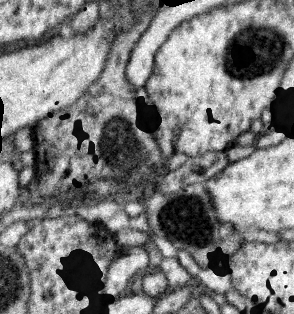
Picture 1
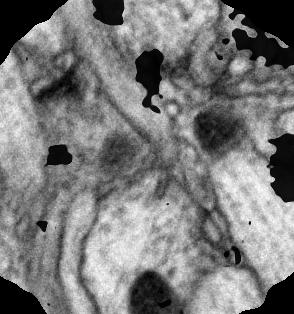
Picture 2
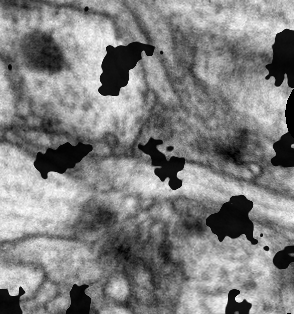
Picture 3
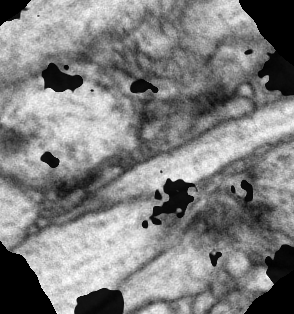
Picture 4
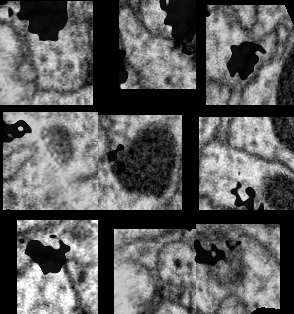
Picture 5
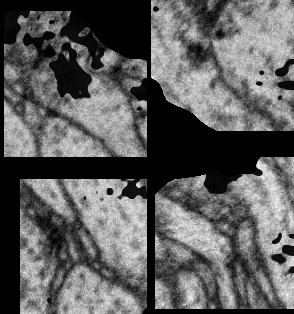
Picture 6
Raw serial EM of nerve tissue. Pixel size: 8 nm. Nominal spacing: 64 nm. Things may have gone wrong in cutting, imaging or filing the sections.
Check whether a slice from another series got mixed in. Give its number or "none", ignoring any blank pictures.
5

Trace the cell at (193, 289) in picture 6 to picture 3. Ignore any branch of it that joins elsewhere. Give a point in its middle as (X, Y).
(212, 60)

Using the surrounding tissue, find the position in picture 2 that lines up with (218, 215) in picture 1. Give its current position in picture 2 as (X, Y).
(238, 156)

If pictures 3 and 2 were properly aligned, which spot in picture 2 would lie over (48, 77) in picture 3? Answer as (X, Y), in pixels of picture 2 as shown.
(160, 272)

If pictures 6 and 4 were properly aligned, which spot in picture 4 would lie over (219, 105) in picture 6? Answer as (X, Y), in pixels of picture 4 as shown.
(28, 57)

